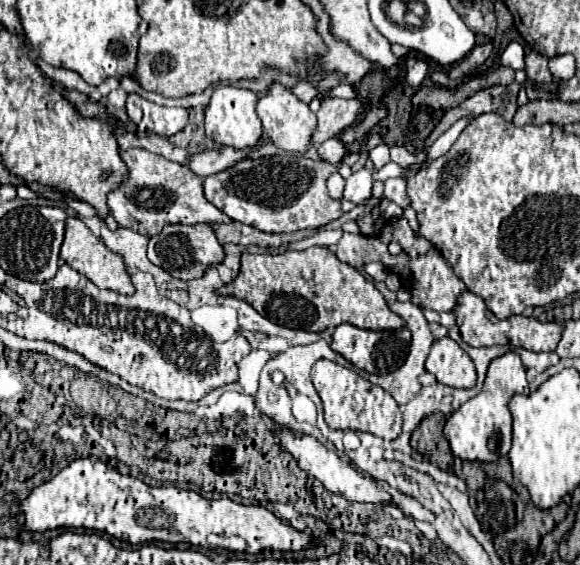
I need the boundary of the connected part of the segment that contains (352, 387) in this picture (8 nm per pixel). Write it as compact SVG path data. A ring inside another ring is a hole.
M320 359L312 367L312 383L322 399L324 417L330 429L350 429L350 431L364 431L386 441L396 439L402 431L402 413L398 403L392 399L388 391L378 385L372 385L368 379L360 377L352 369L340 367L334 361Z

